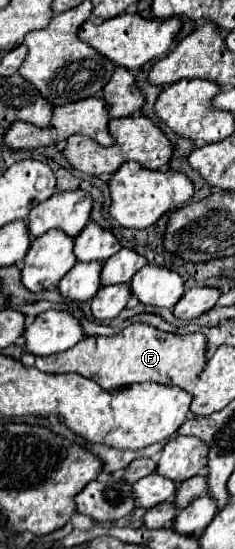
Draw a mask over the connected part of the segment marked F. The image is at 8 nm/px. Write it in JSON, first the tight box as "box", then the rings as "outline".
{"box":[22,322,207,394],"outline":[[[134,322],[124,332],[114,336],[88,336],[66,352],[52,356],[34,356],[24,352],[22,364],[36,366],[42,372],[78,372],[96,380],[104,390],[116,390],[136,382],[158,382],[168,386],[180,386],[192,394],[196,382],[200,382],[207,362],[206,337],[201,332],[172,334],[162,332],[146,322]]]}

